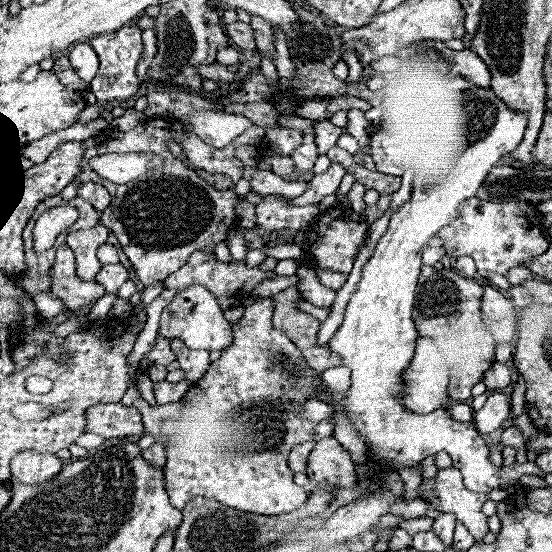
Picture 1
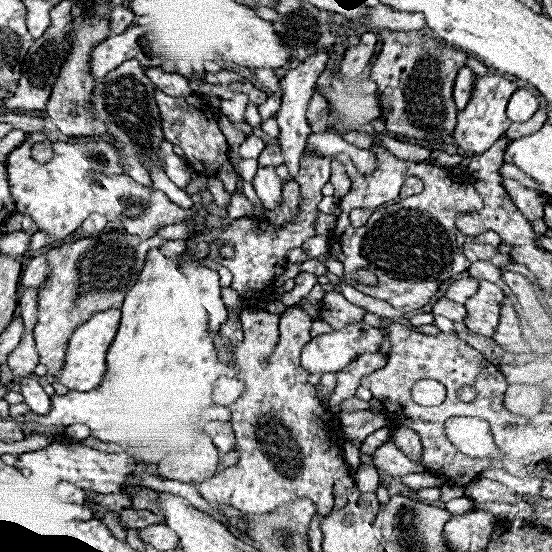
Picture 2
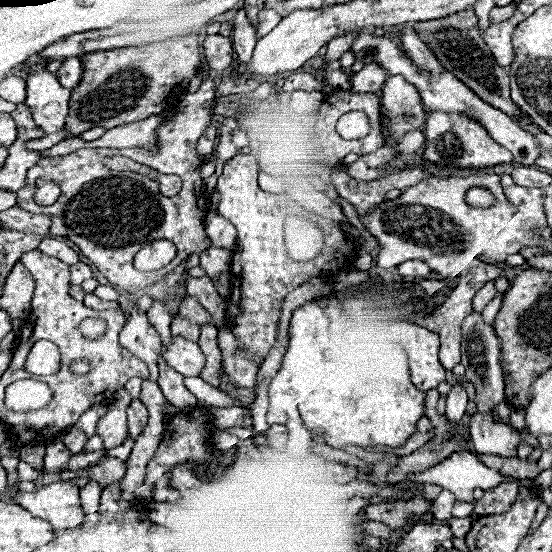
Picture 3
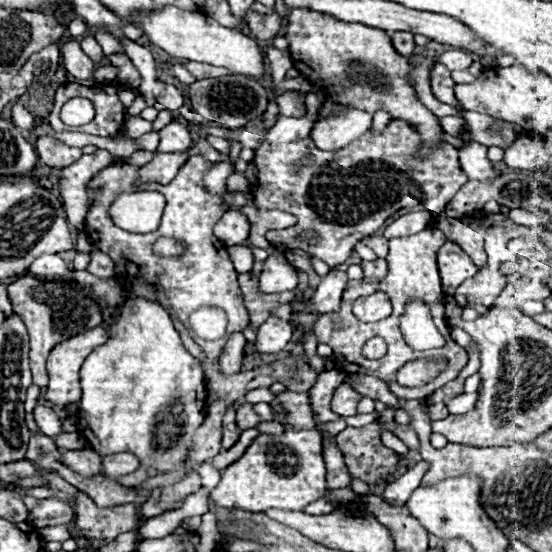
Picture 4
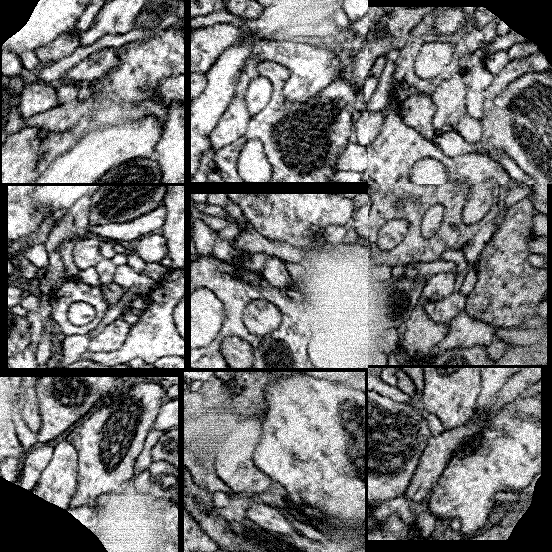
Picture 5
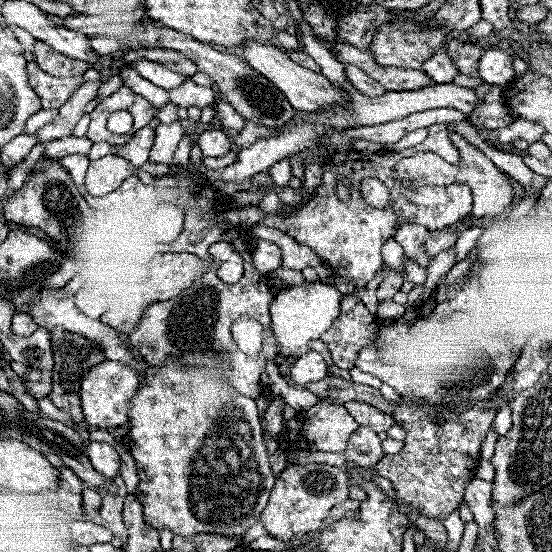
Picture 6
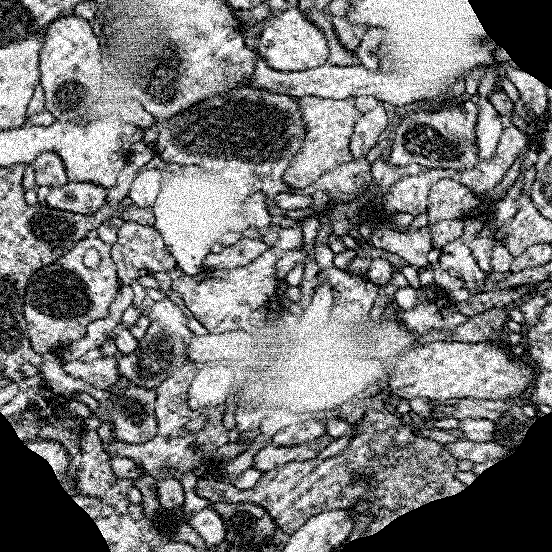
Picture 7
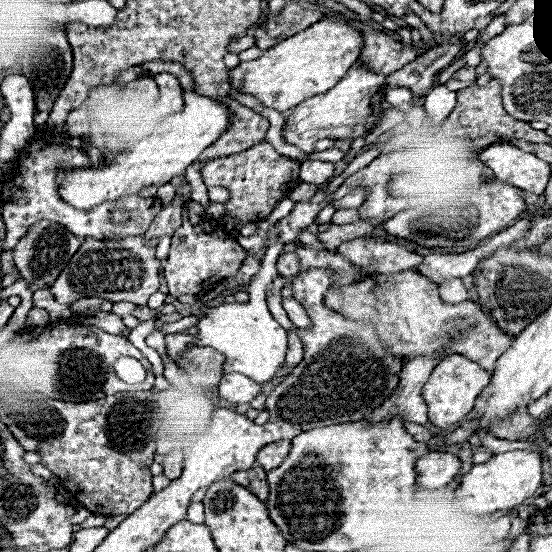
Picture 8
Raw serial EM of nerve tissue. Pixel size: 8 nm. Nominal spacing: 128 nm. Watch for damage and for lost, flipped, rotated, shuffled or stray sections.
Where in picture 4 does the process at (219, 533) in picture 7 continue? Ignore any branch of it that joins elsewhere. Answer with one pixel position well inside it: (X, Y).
(456, 60)

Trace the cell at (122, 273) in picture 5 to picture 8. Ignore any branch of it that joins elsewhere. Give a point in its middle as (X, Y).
(477, 124)

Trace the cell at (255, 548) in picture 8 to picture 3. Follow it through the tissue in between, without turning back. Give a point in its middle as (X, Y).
(217, 467)

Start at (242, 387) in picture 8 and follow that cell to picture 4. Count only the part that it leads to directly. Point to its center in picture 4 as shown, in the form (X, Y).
(272, 335)

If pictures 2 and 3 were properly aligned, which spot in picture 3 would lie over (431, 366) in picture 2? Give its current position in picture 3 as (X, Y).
(84, 337)

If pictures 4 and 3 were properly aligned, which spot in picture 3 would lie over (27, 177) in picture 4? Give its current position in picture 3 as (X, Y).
(425, 186)

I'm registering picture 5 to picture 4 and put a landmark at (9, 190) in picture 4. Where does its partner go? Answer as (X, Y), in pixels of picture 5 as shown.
(91, 407)

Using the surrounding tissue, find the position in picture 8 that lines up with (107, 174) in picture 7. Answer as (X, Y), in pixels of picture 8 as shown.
(213, 418)

